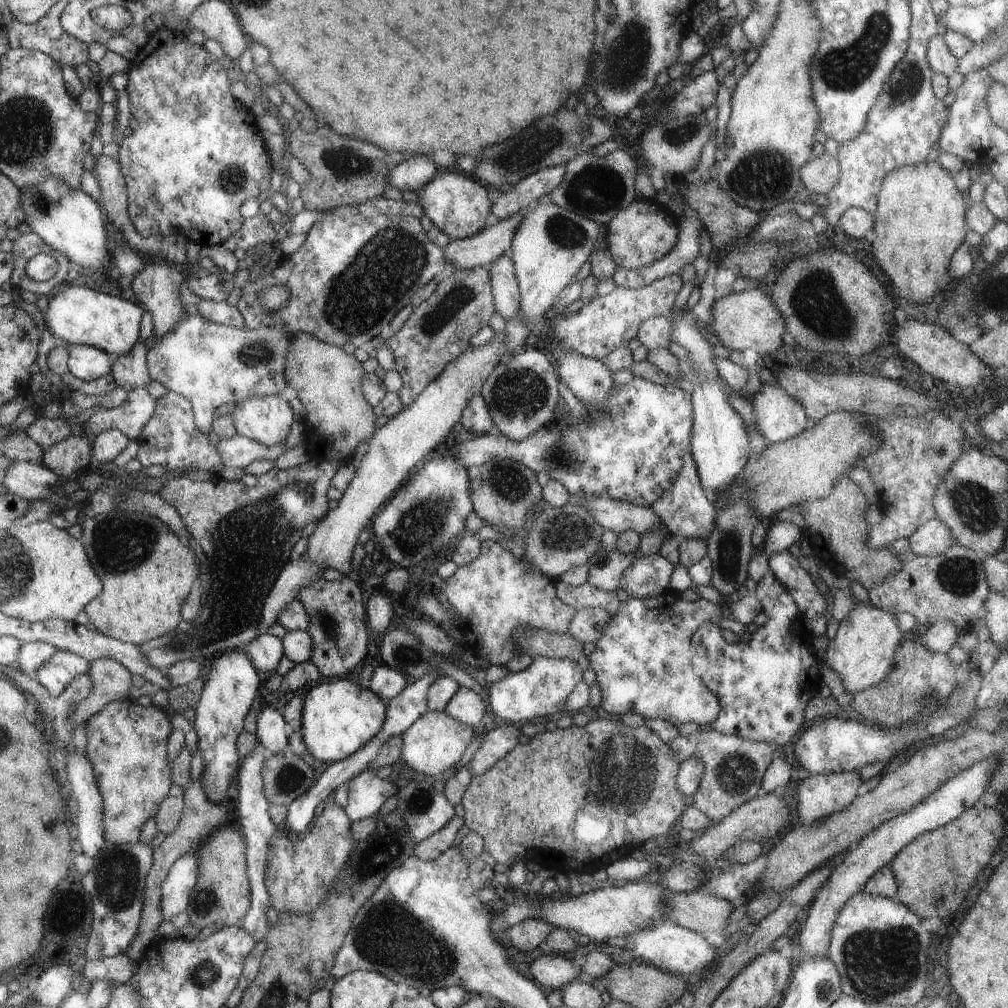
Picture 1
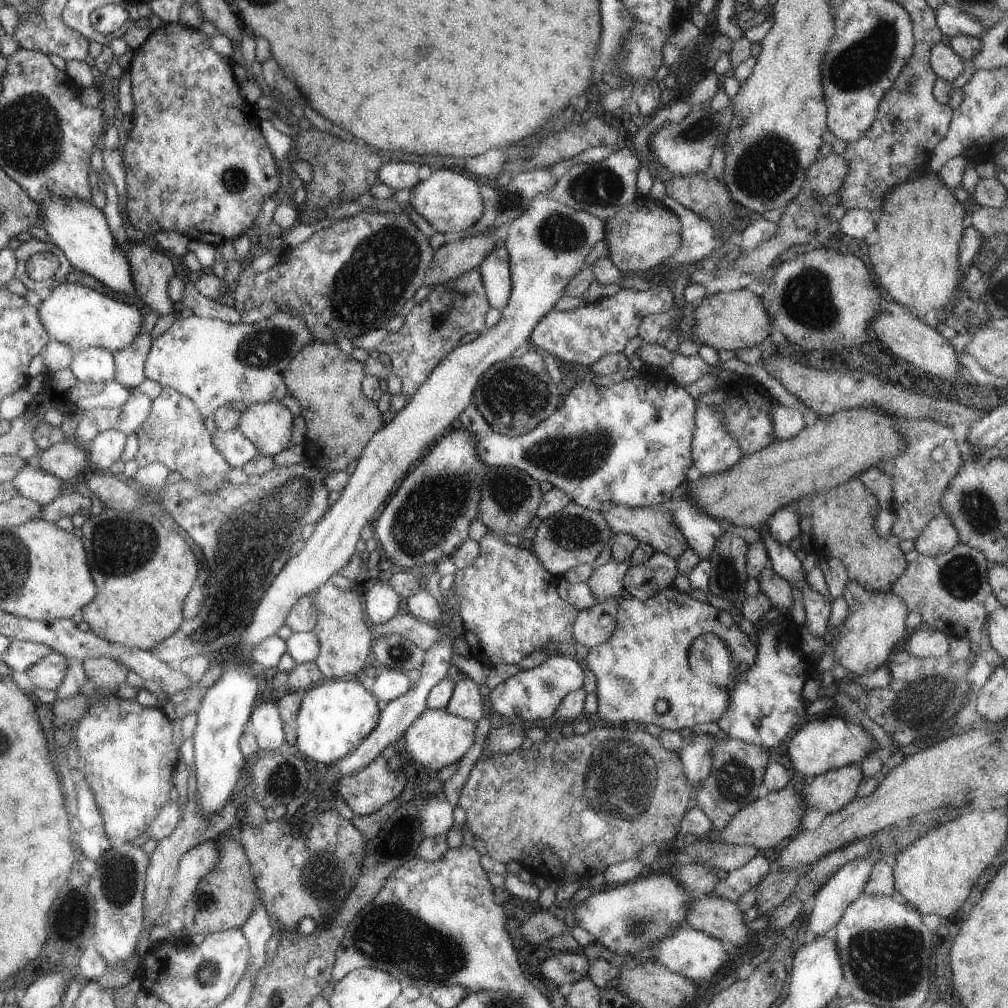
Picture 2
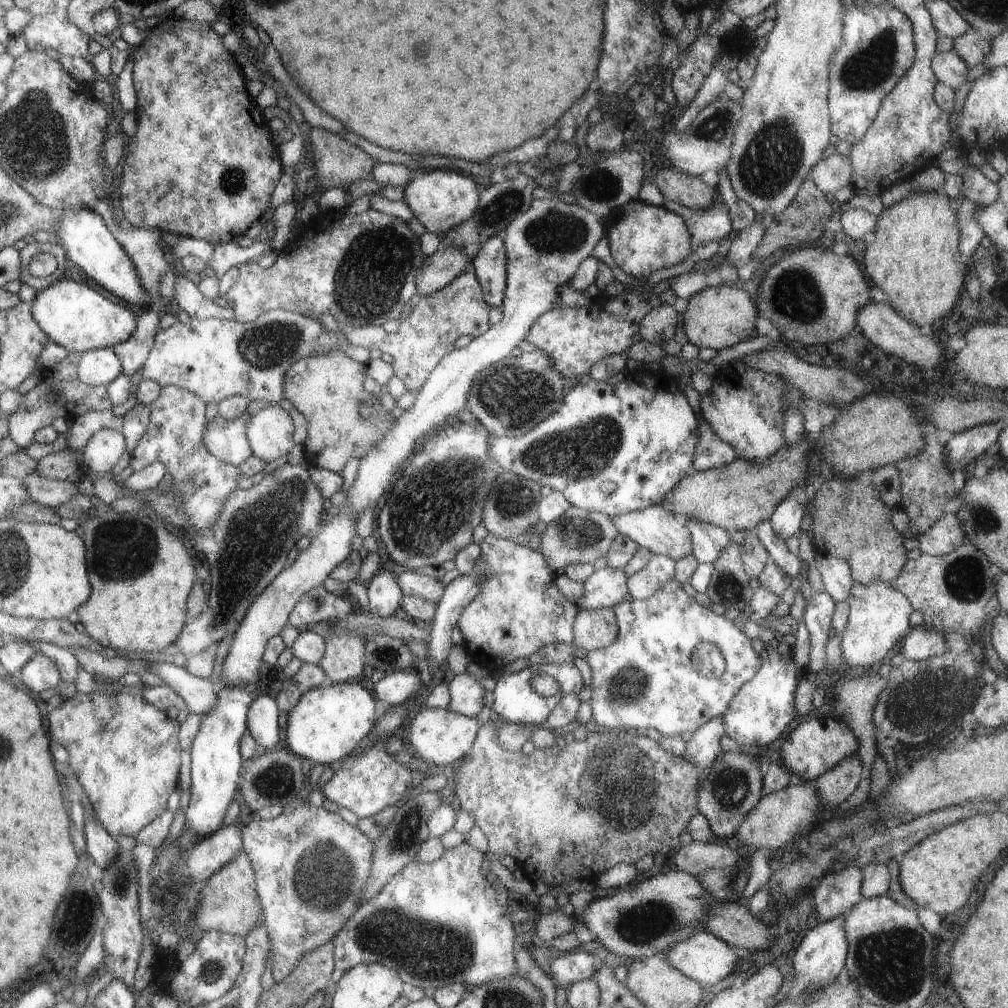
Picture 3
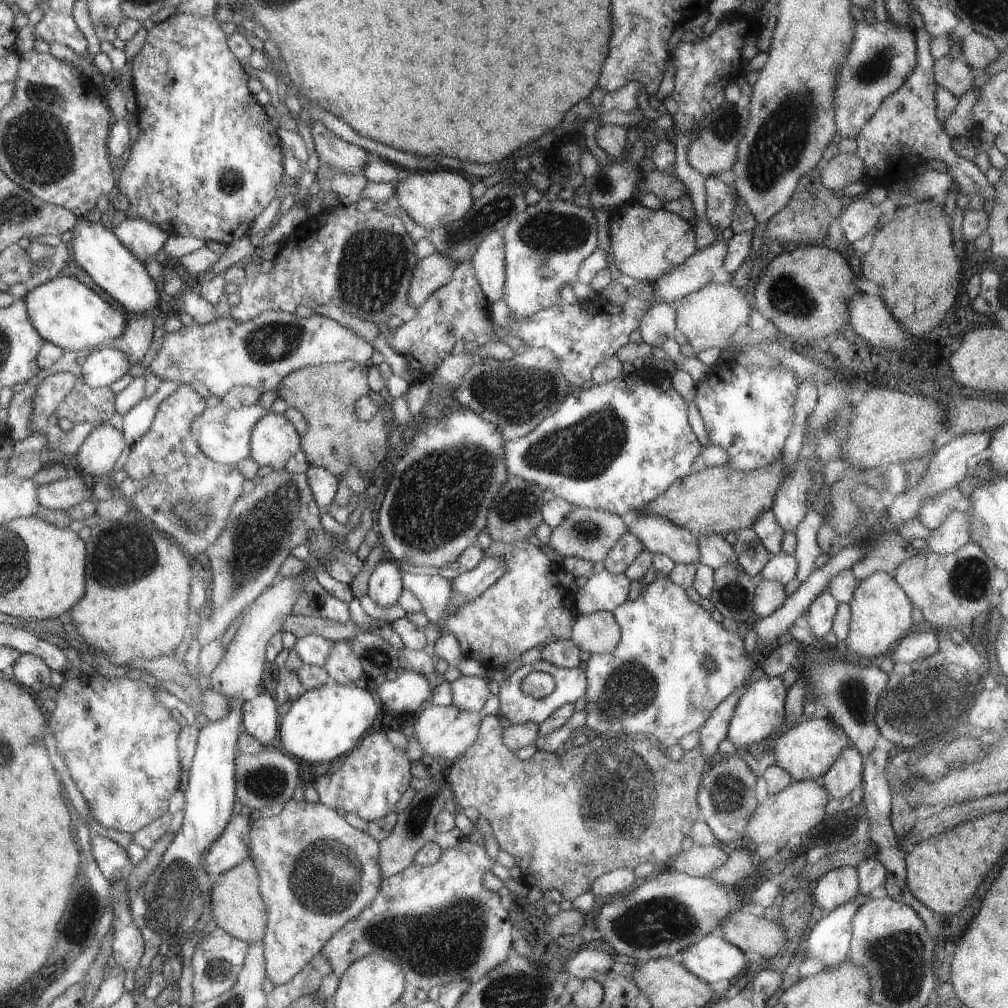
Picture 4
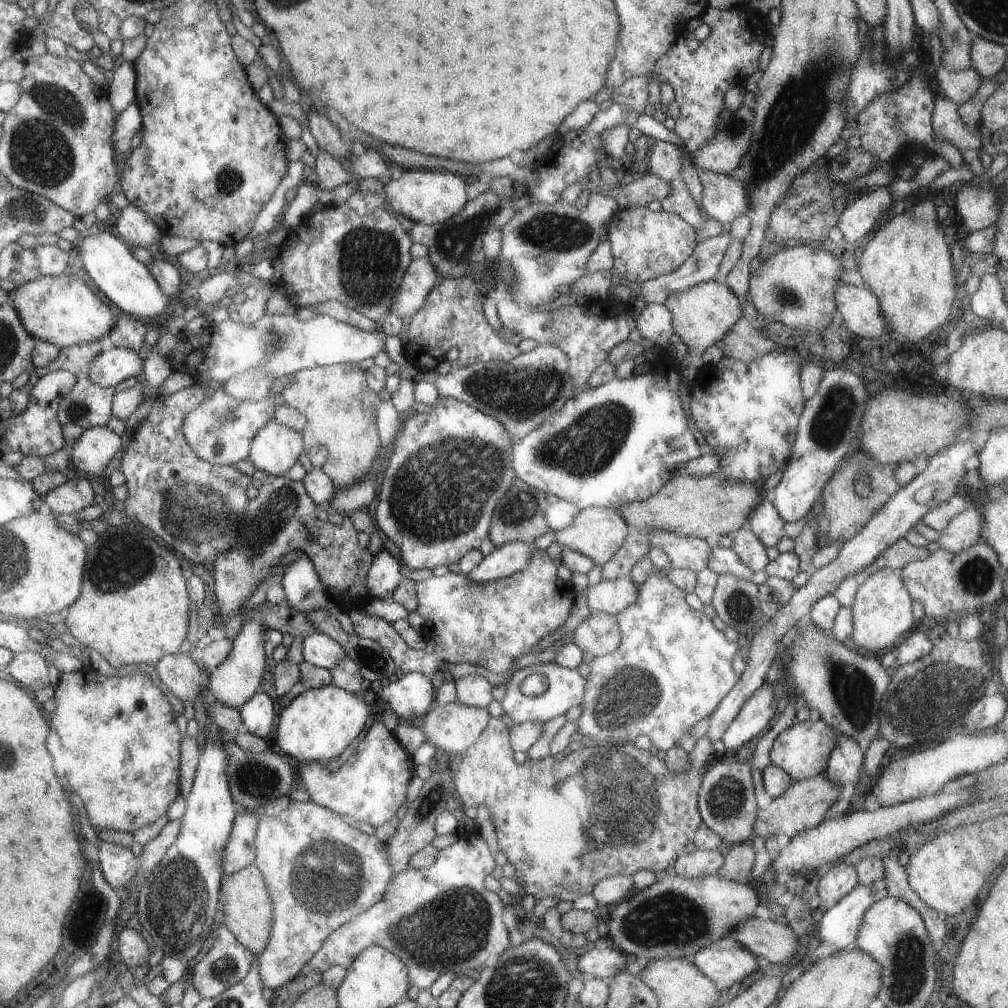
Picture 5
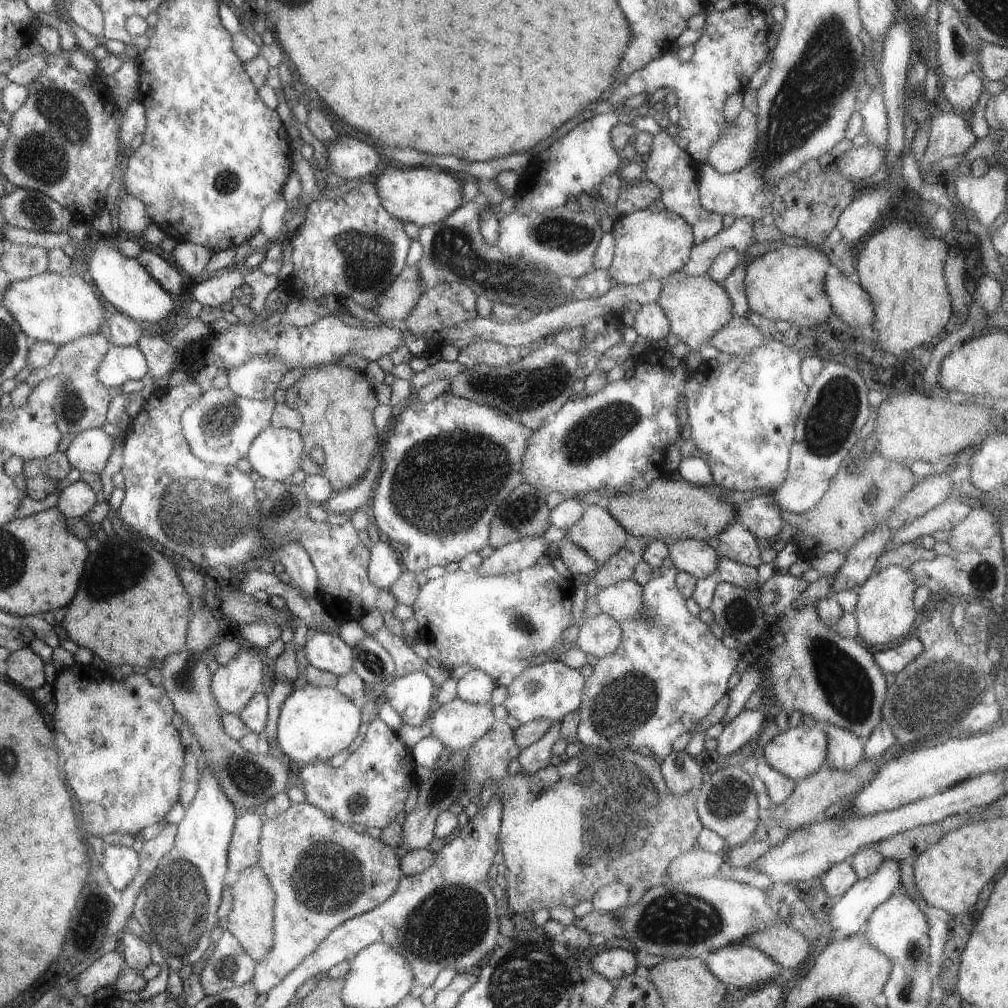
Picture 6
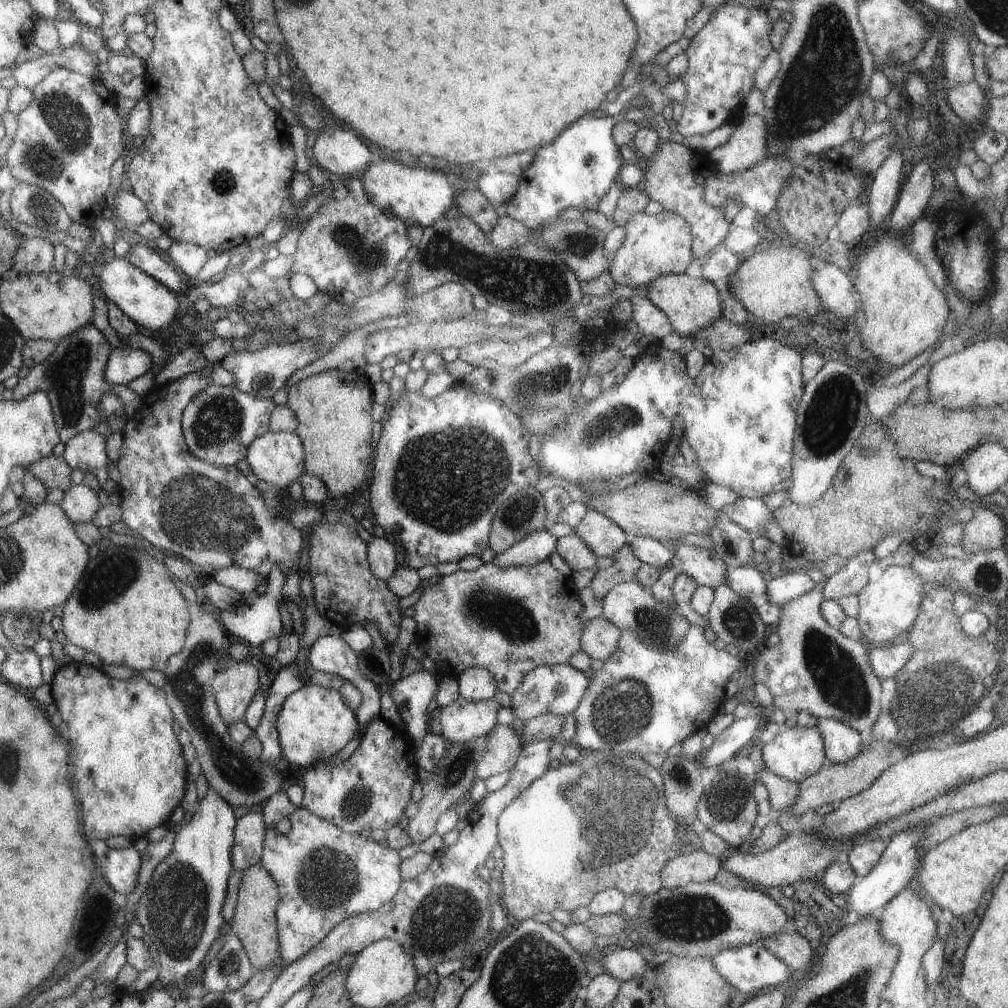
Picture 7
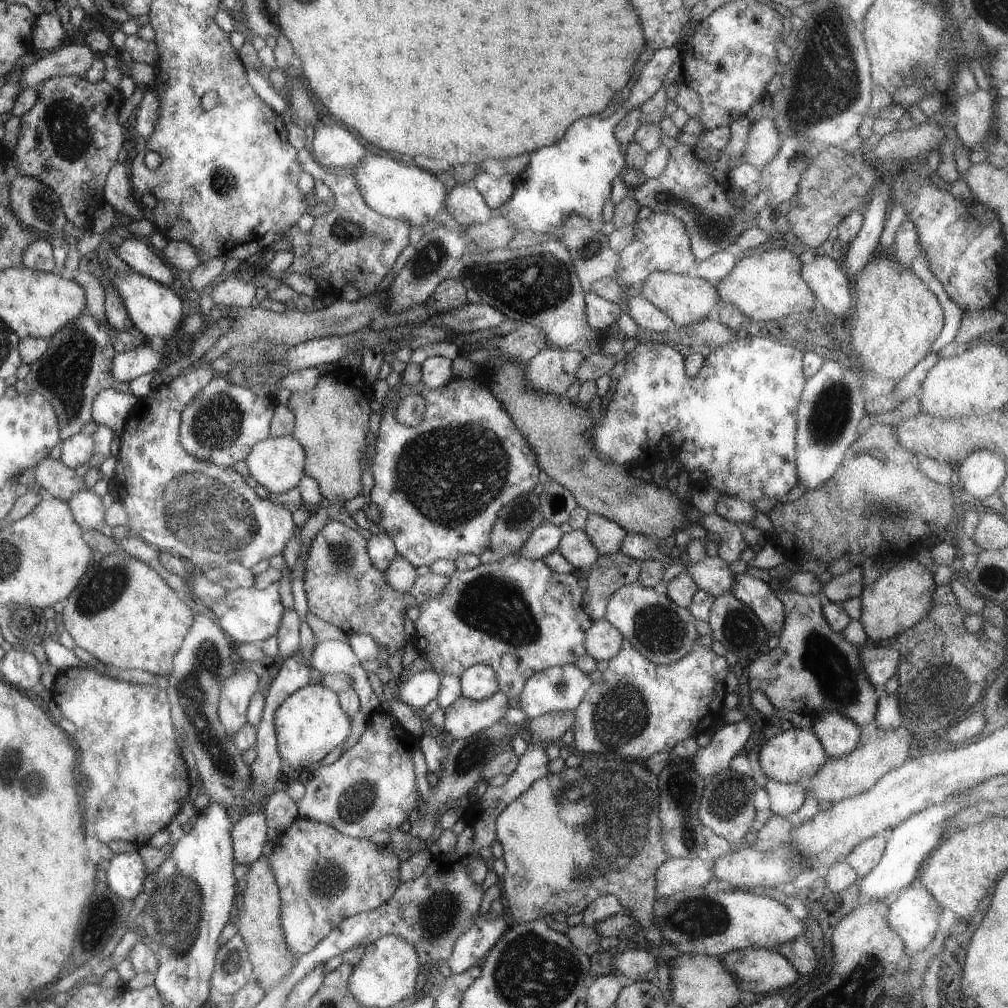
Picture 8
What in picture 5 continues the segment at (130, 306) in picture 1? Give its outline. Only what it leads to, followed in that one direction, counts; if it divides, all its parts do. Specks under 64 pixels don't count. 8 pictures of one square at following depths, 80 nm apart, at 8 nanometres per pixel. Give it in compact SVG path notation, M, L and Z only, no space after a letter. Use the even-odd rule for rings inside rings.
M77 275L37 276L14 288L9 300L14 304L21 324L35 339L53 343L59 348L100 341L113 328L116 319L109 306L91 292Z

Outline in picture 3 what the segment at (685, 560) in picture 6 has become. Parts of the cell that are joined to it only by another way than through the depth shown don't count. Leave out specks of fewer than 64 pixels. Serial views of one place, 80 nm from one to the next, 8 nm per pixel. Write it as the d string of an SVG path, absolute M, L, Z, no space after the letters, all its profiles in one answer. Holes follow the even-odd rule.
M653 504L645 508L612 516L611 522L618 534L627 536L645 551L654 555L665 555L678 561L692 554L690 534L684 525L684 518L671 514L663 504Z

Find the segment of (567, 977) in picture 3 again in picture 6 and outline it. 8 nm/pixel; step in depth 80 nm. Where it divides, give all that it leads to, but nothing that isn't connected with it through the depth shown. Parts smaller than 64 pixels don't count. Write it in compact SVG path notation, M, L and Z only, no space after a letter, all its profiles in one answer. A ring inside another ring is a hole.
M604 948L590 958L590 967L593 973L617 981L633 973L637 966L633 952L619 948Z

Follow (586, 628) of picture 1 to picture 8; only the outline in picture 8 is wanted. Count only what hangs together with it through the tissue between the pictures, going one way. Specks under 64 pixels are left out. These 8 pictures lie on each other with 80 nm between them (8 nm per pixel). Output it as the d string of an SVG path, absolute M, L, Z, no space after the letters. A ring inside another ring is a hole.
M592 621L584 634L584 649L587 656L601 660L611 660L620 650L623 637L607 621Z

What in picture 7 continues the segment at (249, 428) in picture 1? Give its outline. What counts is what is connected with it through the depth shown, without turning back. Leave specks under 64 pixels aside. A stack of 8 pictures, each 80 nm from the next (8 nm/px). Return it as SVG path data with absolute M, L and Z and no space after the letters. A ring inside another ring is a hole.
M264 432L249 444L246 450L247 464L250 472L259 481L263 481L270 489L285 489L293 480L297 480L303 474L304 452L302 444L295 433L290 432Z

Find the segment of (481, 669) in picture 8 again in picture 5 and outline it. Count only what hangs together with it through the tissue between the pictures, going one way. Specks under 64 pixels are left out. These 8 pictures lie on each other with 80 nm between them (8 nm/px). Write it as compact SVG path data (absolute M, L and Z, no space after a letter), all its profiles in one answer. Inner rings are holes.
M466 675L453 681L455 703L468 707L486 707L492 700L492 686L481 675Z

